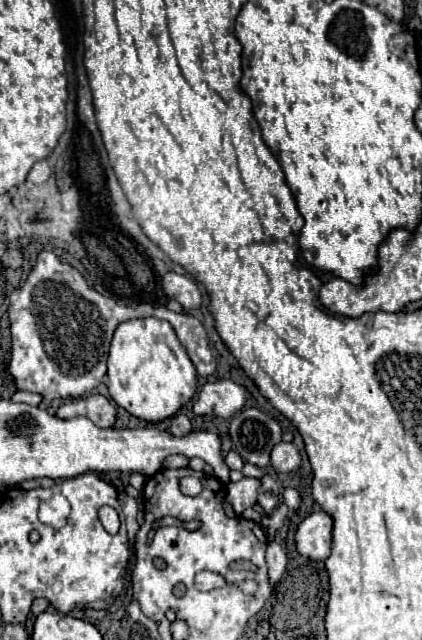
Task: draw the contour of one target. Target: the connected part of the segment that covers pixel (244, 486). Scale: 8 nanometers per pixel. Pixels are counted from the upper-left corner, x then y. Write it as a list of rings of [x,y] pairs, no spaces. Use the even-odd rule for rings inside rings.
[[[243,477],[239,483],[227,485],[227,501],[233,505],[237,515],[241,515],[247,507],[257,503],[259,487],[261,487],[261,479],[255,477]]]

